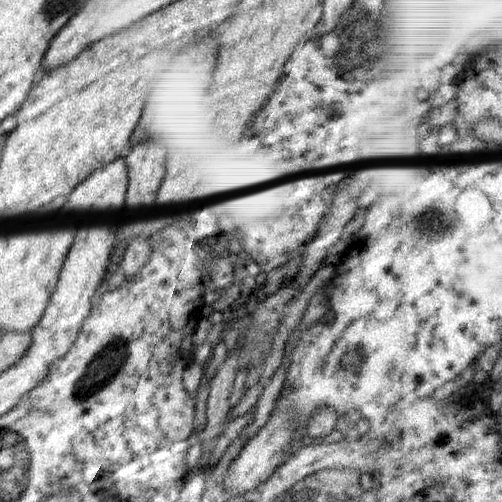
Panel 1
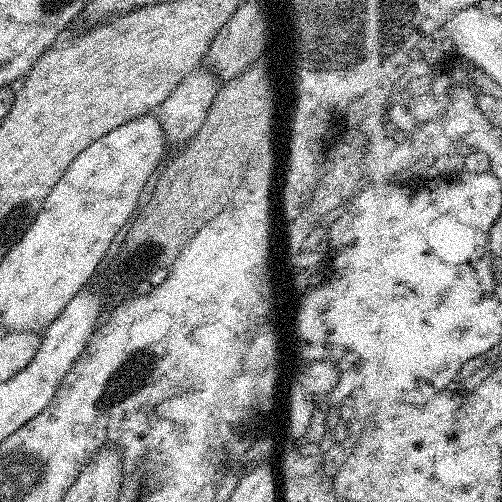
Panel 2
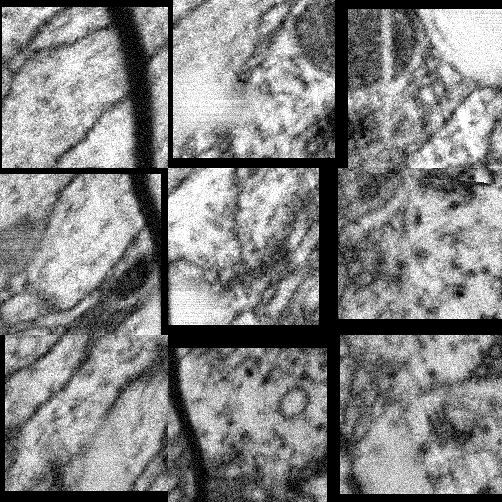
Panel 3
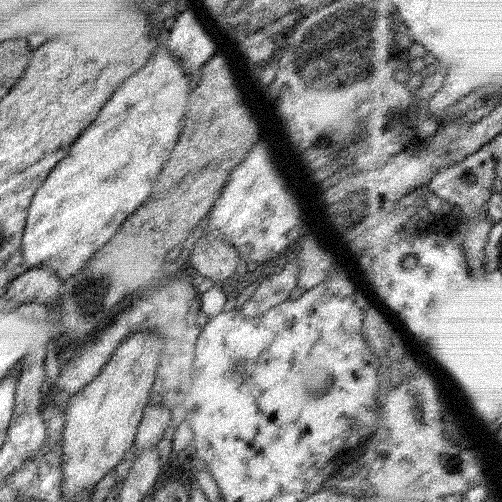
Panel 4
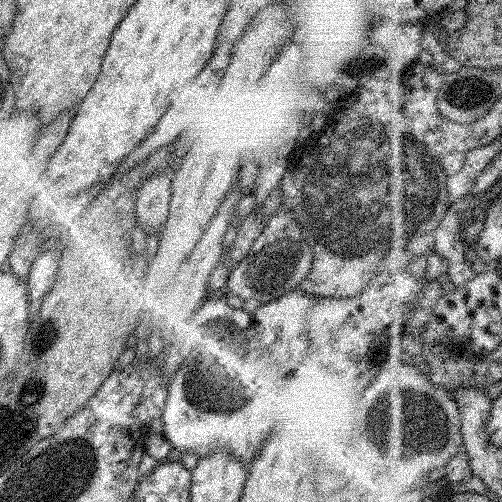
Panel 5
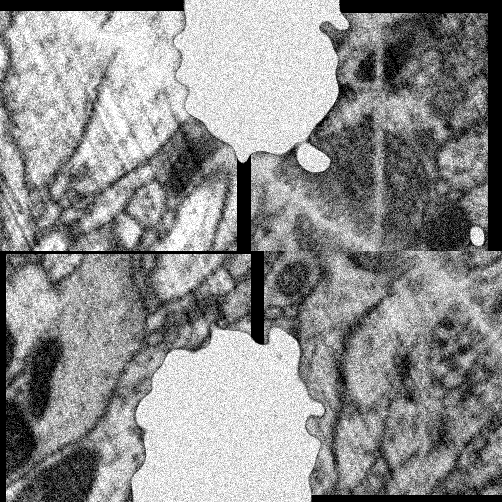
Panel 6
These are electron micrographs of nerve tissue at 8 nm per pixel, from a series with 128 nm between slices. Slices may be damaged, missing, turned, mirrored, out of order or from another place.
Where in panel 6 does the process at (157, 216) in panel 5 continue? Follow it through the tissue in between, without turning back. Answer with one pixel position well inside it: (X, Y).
(148, 204)

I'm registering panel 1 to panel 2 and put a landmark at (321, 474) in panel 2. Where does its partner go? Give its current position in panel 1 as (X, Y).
(343, 459)

